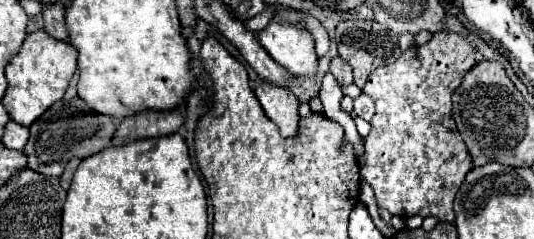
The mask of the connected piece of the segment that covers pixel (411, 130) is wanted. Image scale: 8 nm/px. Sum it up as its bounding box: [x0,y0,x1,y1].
[361,32,477,222]

